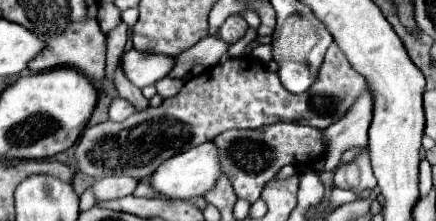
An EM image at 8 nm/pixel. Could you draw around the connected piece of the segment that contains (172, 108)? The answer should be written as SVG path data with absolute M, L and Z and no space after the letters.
M336 43L328 47L318 79L302 95L288 93L280 83L280 77L250 55L228 59L186 81L182 91L164 99L160 107L134 113L122 123L104 121L88 127L76 147L78 169L90 177L126 175L140 181L168 157L202 145L204 141L212 141L228 129L256 129L280 121L326 129L342 119L362 93L364 77L352 69Z

